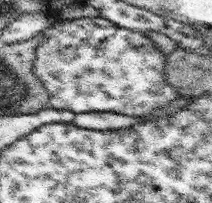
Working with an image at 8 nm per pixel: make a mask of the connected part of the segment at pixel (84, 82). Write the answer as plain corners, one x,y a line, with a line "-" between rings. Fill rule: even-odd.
98,16
55,21
47,30
41,32
39,37
42,39
36,48
34,73
50,94
50,106
53,108
70,110
75,114
95,110
133,117
147,116
180,97
178,90
166,81
166,54
162,54
142,32
117,26
114,22

